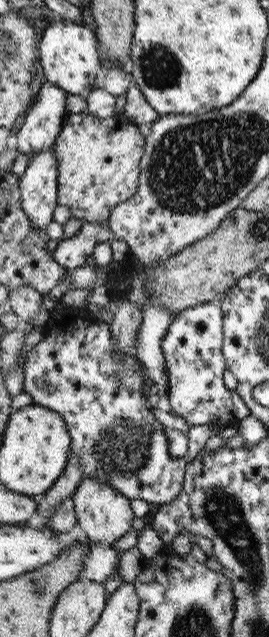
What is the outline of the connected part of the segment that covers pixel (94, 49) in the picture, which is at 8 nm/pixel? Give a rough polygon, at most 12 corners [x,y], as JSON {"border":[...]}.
{"border":[[57,16],[43,33],[45,77],[87,94],[103,69],[100,36]]}

